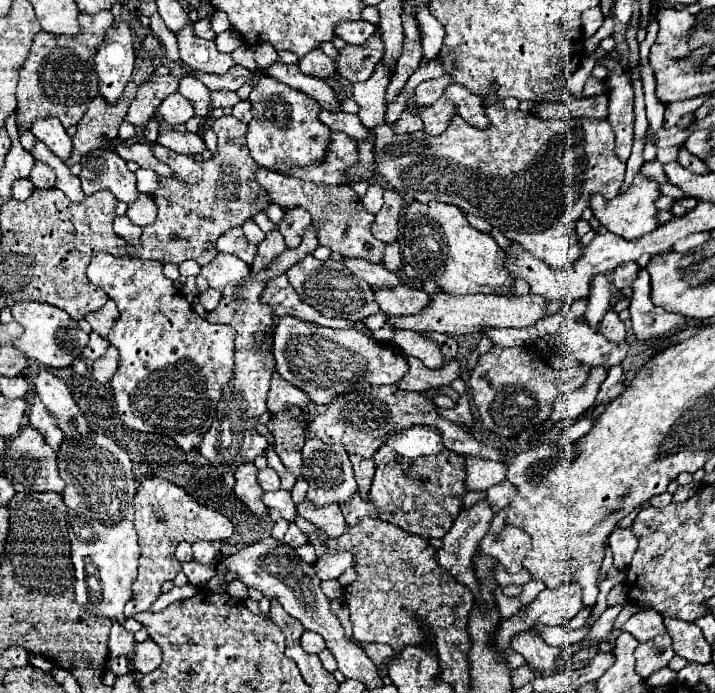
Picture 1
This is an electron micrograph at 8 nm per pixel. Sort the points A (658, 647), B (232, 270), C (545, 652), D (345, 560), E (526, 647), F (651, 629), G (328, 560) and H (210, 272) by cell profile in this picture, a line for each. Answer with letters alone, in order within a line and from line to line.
A
B H
C E
D G
F

